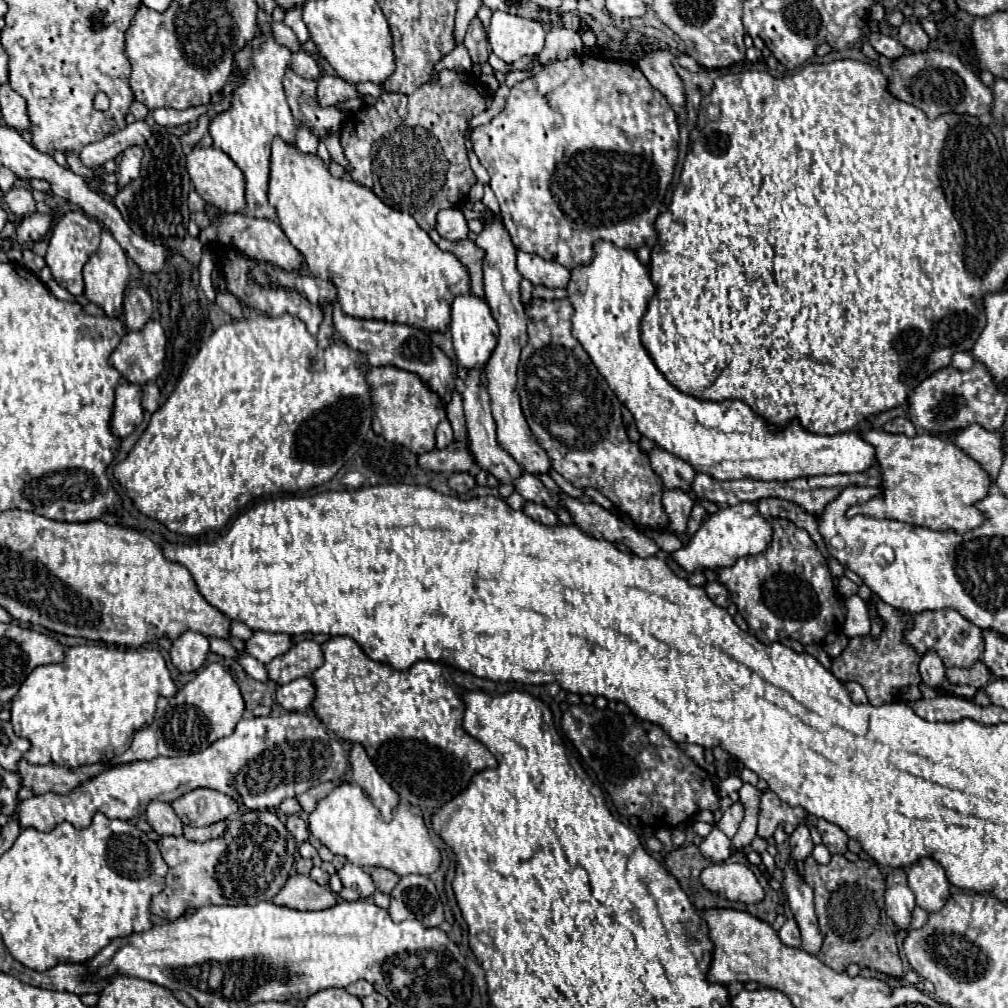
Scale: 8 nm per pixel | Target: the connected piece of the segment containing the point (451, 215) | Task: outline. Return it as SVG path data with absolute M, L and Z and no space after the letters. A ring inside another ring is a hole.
M443 209L437 215L437 231L443 239L459 241L469 235L467 219L461 209Z

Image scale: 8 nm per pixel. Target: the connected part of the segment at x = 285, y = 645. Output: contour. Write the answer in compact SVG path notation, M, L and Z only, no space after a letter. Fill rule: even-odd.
M255 631L253 637L247 641L245 653L259 659L261 663L269 663L271 659L287 653L291 647L293 647L293 637L287 635L287 633Z

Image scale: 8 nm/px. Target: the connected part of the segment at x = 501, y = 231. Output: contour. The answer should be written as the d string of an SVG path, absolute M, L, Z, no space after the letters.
M493 215L491 221L483 223L483 231L481 235L477 235L475 243L485 249L485 261L483 261L483 273L485 273L485 299L487 305L491 307L491 313L495 315L495 321L499 325L499 343L497 349L493 351L487 367L485 367L485 377L487 377L487 393L491 399L491 411L493 411L493 419L497 423L497 441L499 445L521 465L523 471L539 475L539 473L547 473L551 469L551 459L547 457L547 453L541 449L541 445L537 443L537 439L533 437L527 419L521 411L521 403L519 403L519 395L515 389L517 383L517 363L519 363L519 353L523 349L523 345L527 343L527 315L525 315L525 307L521 303L521 295L519 295L519 281L521 281L521 273L515 267L515 245L507 233L507 229L503 227L503 223Z

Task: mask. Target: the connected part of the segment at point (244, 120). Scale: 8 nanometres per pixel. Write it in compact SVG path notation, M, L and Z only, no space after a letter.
M257 35L235 55L235 71L245 77L245 83L233 91L233 107L227 113L217 115L209 133L213 137L213 147L225 151L245 175L245 213L261 219L275 219L275 209L267 203L267 185L269 185L269 157L271 143L275 137L281 137L285 143L295 145L295 121L283 93L283 75L289 67L291 51L273 37Z

